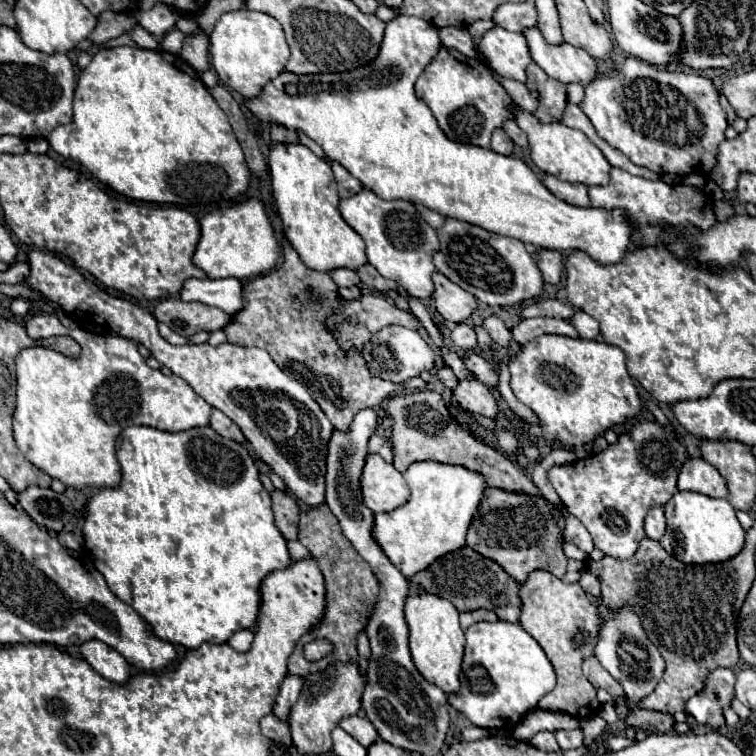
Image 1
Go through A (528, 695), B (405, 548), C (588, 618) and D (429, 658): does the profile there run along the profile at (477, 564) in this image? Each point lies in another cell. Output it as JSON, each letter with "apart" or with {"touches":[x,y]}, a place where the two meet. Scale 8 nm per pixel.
{"A":{"touches":[508,621]},"B":{"touches":[436,559]},"C":{"touches":[521,602]},"D":{"touches":[440,596]}}

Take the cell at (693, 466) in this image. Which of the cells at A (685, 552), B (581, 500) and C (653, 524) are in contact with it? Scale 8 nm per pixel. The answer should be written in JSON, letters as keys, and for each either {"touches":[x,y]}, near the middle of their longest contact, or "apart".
{"A":{"touches":[703,494]},"B":{"touches":[679,472]},"C":"apart"}

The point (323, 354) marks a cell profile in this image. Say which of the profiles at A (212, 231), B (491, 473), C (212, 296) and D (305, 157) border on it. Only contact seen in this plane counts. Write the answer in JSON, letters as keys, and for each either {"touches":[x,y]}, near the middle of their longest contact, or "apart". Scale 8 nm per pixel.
{"A":{"touches":[268,271]},"B":{"touches":[393,396]},"C":{"touches":[243,300]},"D":{"touches":[303,260]}}

